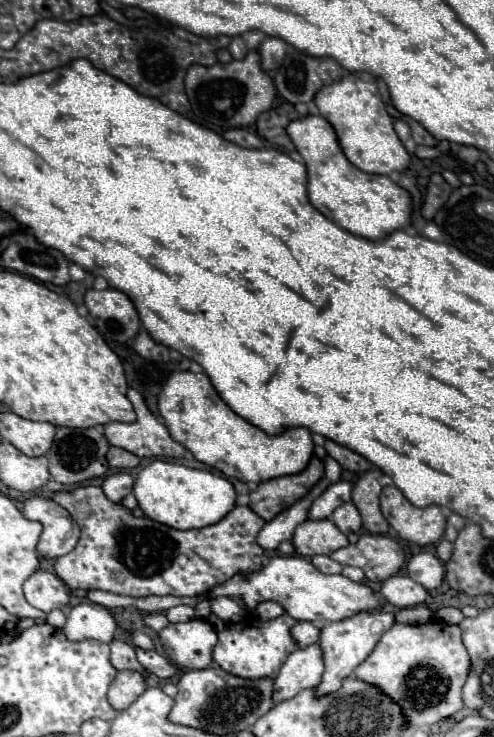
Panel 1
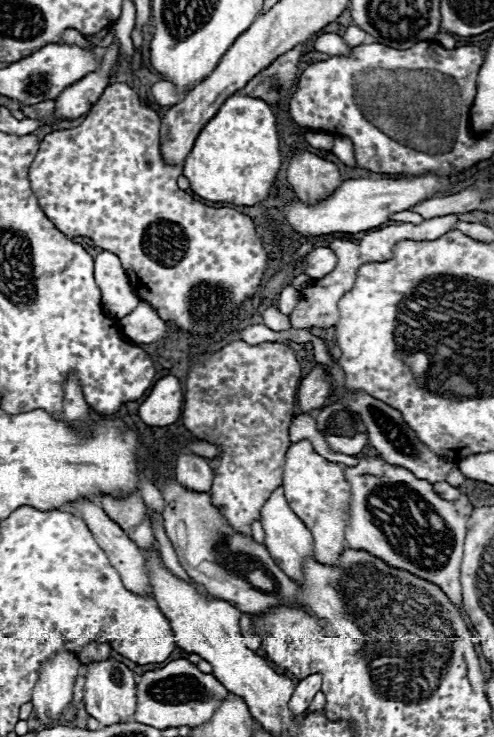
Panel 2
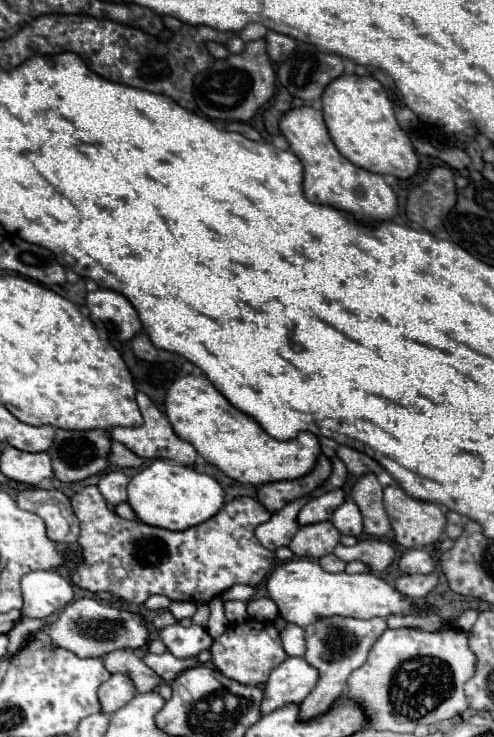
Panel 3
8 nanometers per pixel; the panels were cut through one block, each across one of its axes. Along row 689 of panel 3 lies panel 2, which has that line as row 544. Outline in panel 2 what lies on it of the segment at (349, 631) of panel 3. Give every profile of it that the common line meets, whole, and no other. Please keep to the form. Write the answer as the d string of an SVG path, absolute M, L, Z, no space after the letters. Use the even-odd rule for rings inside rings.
M298 440L294 442L288 452L286 452L286 466L284 466L284 496L290 504L290 508L296 512L296 516L310 528L312 536L314 536L314 558L322 564L336 564L336 560L340 558L340 552L344 552L346 548L346 540L344 540L344 530L348 526L348 518L350 518L350 482L344 476L344 468L336 462L330 462L326 458L322 458L314 446L310 444L310 440Z

